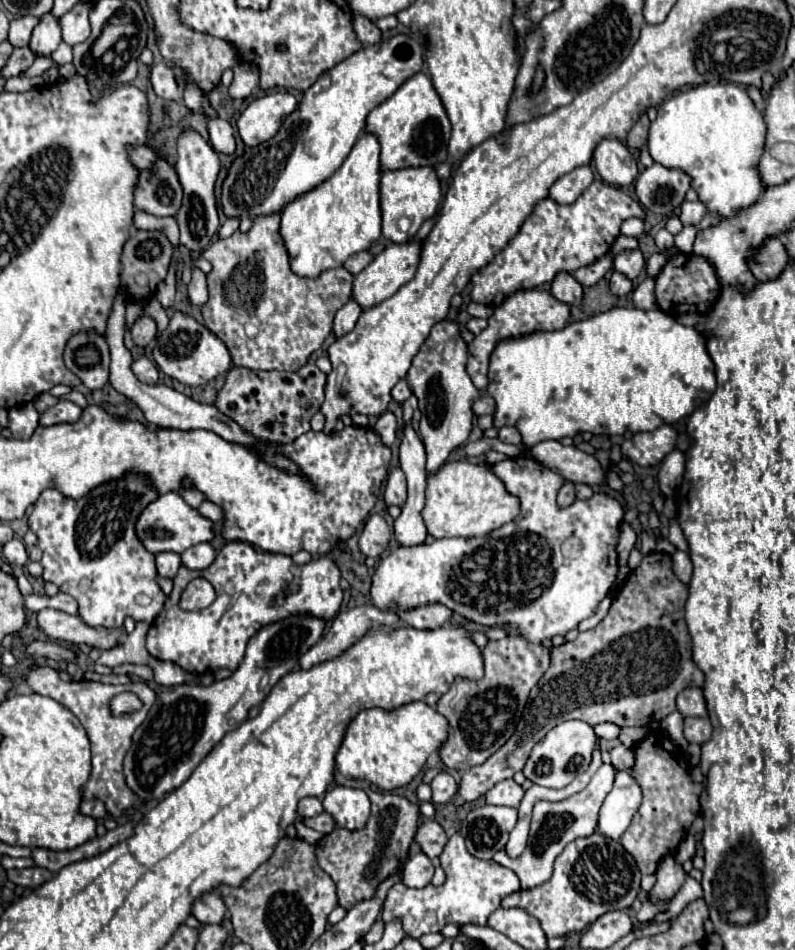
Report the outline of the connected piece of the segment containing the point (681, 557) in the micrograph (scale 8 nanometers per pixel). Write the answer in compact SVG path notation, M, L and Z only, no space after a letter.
M675 552L673 554L673 570L675 570L675 574L677 574L677 578L681 580L681 582L689 582L691 580L691 572L693 572L693 564L691 564L691 560L689 560L689 556L685 554L685 552Z

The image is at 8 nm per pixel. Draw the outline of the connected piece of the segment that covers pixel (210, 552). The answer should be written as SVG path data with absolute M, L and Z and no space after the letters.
M209 542L195 544L181 554L181 560L183 560L183 566L187 566L189 570L203 570L211 566L211 562L215 560L215 548Z

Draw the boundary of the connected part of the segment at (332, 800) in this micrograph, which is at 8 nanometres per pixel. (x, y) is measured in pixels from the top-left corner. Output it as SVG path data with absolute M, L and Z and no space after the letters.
M333 786L325 792L323 808L337 820L341 828L355 830L367 822L369 814L369 796L361 788Z

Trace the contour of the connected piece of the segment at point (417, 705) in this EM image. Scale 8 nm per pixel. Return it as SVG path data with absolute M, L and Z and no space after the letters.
M411 702L395 710L363 710L347 728L343 744L337 752L337 770L345 778L367 780L379 790L407 786L421 772L427 756L447 742L447 732L447 720L425 702Z

